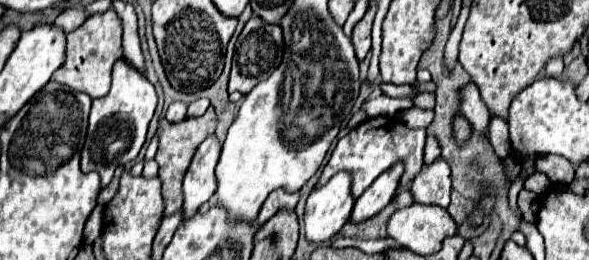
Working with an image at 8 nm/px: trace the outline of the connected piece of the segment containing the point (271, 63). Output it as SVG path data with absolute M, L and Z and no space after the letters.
M251 17L237 39L233 67L231 67L231 75L229 75L229 93L239 91L239 93L247 95L259 81L269 77L269 73L273 73L273 69L277 69L277 65L281 63L281 49L283 49L281 27L269 25L269 23L261 21L259 17Z

